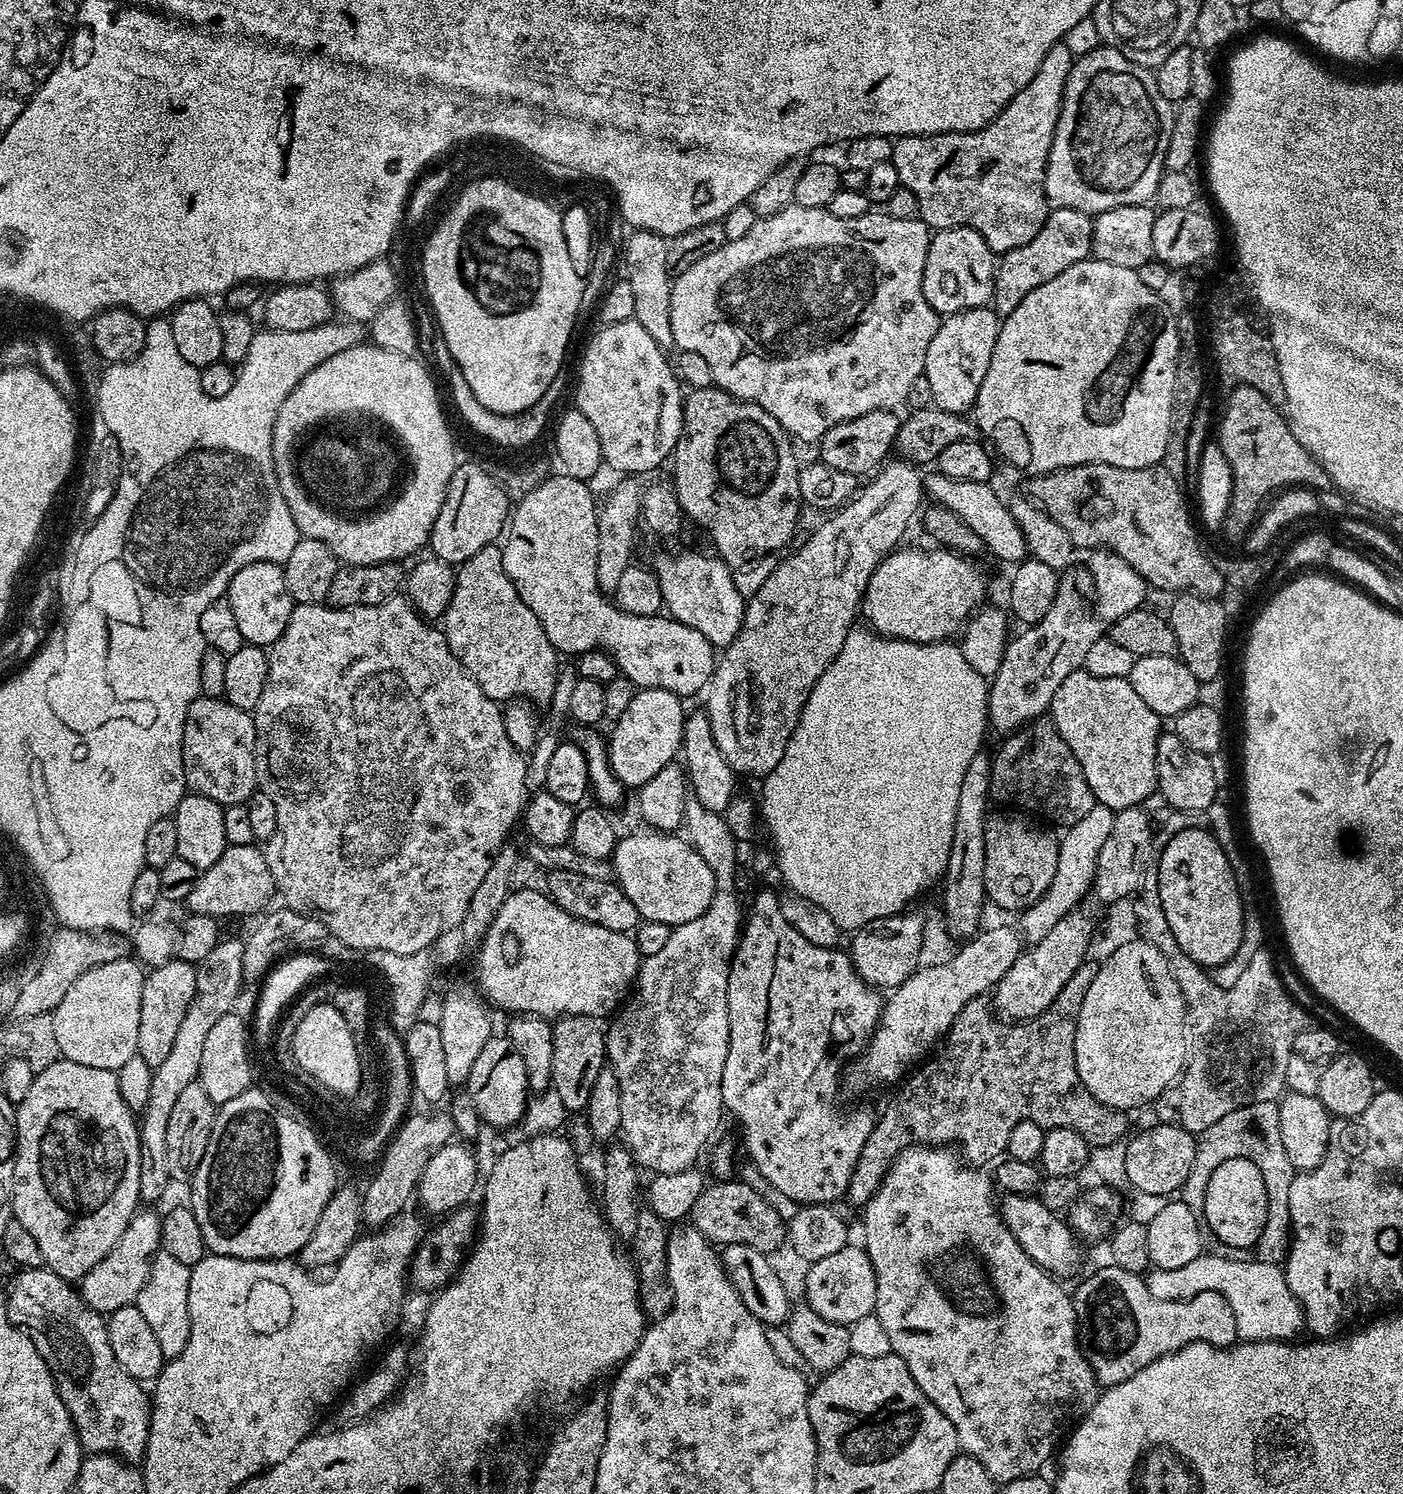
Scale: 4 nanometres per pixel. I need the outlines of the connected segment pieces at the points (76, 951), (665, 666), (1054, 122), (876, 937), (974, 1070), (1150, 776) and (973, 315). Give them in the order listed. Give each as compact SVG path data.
M63 926L57 929L33 951L38 956L44 956L44 968L40 968L40 976L28 984L28 992L20 992L20 1000L16 1000L16 1012L12 1012L12 1021L51 1013L80 976L97 966L122 958L125 948L128 948L127 943L125 946L121 942L123 939L116 934L82 932Z
M552 474L536 489L530 490L524 497L515 501L510 512L510 523L502 540L506 574L514 582L522 602L526 602L526 606L534 610L538 622L542 622L542 630L546 630L546 638L550 638L557 653L595 652L608 640L606 648L616 661L617 669L627 676L637 689L661 688L670 690L681 698L689 698L688 696L694 695L695 692L703 693L707 689L708 681L712 679L712 671L716 669L718 659L717 649L712 647L706 634L672 619L667 614L626 614L600 591L596 577L598 500L592 497L588 487L585 481L578 478Z
M1063 42L1059 44L1052 45L1052 48L1049 52L1044 53L1044 57L1042 58L1042 66L1038 66L1036 68L1036 72L1033 76L1028 78L1028 81L1020 87L1020 89L1016 92L1013 92L1012 99L1005 103L1004 107L997 111L996 115L989 119L988 123L981 126L976 132L929 132L927 134L904 134L899 137L893 143L892 146L892 165L894 166L894 170L898 170L898 178L900 179L901 185L903 187L909 188L910 190L914 190L914 198L918 198L918 206L920 207L920 211L918 213L919 219L923 220L925 224L928 225L929 228L933 230L939 230L941 228L957 228L958 226L966 226L967 228L973 228L974 230L978 230L980 234L982 234L982 238L986 238L986 244L990 246L992 252L997 254L1003 254L1005 252L1009 252L1010 250L1014 250L1018 246L1024 246L1026 242L1030 242L1030 238L1034 238L1034 234L1038 234L1042 230L1042 226L1046 222L1046 218L1048 217L1050 211L1050 205L1048 203L1048 199L1046 198L1046 194L1044 193L1044 179L1046 178L1046 162L1048 161L1048 155L1050 154L1050 146L1052 145L1052 135L1054 134L1054 130L1058 126L1058 118L1060 117L1060 107L1062 106L1062 102L1064 101L1064 87L1066 86L1066 78L1070 78L1070 70L1072 69L1072 61L1073 57L1070 54L1070 50L1065 46Z
M913 910L895 912L892 916L883 916L881 920L872 920L855 933L850 947L852 965L856 972L871 988L893 990L902 986L921 963L920 951L924 948L924 920Z
M1095 963L1080 964L1078 970L1074 970L1070 982L1062 986L1058 998L1054 998L1051 1006L1032 1020L1005 1022L994 1015L987 999L975 998L966 1002L965 1008L952 1023L952 1029L944 1037L935 1055L925 1059L895 1089L896 1097L885 1106L881 1116L875 1117L870 1138L866 1138L866 1146L862 1146L858 1162L850 1174L847 1199L853 1200L857 1206L867 1204L868 1199L884 1183L884 1175L892 1167L892 1163L907 1148L955 1146L959 1155L969 1165L988 1166L984 1165L988 1163L991 1165L993 1161L1007 1153L1010 1130L1014 1130L1014 1126L1018 1126L1018 1122L1023 1120L1038 1122L1038 1126L1046 1130L1050 1128L1078 1130L1078 1134L1082 1134L1082 1138L1086 1138L1086 1142L1092 1148L1123 1141L1126 1136L1124 1131L1128 1128L1128 1120L1124 1117L1127 1115L1113 1114L1106 1110L1104 1105L1093 1098L1090 1090L1086 1090L1082 1078L1078 1078L1074 1054L1074 1038L1078 1014L1082 1010L1082 998L1086 998L1086 990L1090 990L1090 982L1094 982L1096 969Z
M1086 671L1075 672L1058 686L1052 699L1050 717L1055 733L1070 746L1070 750L1082 766L1082 774L1094 794L1097 804L1118 813L1123 808L1143 805L1144 799L1151 792L1157 791L1156 786L1156 747L1162 735L1162 718L1138 698L1134 686L1130 686L1127 678L1098 678Z
M991 307L971 308L945 315L930 350L926 350L923 379L928 380L931 403L947 412L967 413L975 405L982 378L990 370L994 342L998 342L1001 317Z

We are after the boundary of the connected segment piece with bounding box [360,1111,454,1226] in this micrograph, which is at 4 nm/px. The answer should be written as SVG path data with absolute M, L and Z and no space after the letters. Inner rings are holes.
M447 1111L444 1112L424 1112L421 1116L409 1115L407 1119L397 1128L395 1135L388 1142L383 1155L378 1161L380 1169L376 1172L376 1177L368 1184L368 1189L363 1189L360 1201L360 1214L363 1223L368 1226L383 1226L399 1217L405 1211L404 1206L413 1197L416 1183L420 1180L422 1170L426 1162L441 1148L443 1144L449 1143L454 1136L454 1125L452 1117Z

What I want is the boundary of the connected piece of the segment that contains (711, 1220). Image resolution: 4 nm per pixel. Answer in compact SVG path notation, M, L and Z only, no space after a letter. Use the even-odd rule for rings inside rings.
M724 1178L719 1182L709 1183L698 1194L690 1213L691 1227L697 1228L713 1245L745 1244L754 1246L759 1252L772 1254L779 1244L786 1240L786 1224L780 1216L751 1188L740 1180Z

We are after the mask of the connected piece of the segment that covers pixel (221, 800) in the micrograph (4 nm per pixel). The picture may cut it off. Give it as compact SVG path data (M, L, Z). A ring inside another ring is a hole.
M203 694L196 697L186 714L182 730L182 762L185 785L195 795L205 796L222 806L247 804L258 791L256 783L256 721L252 712L244 712L229 700Z

